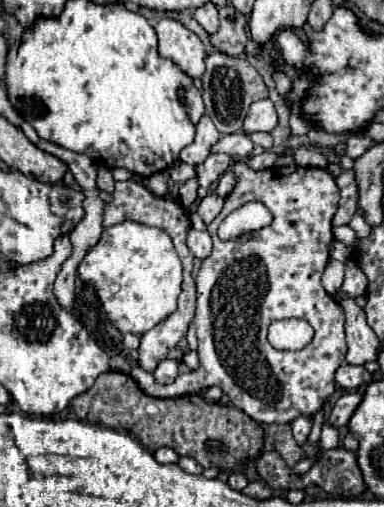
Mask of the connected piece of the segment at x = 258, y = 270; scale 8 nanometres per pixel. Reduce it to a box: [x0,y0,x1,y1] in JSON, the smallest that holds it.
[131,161,345,423]

